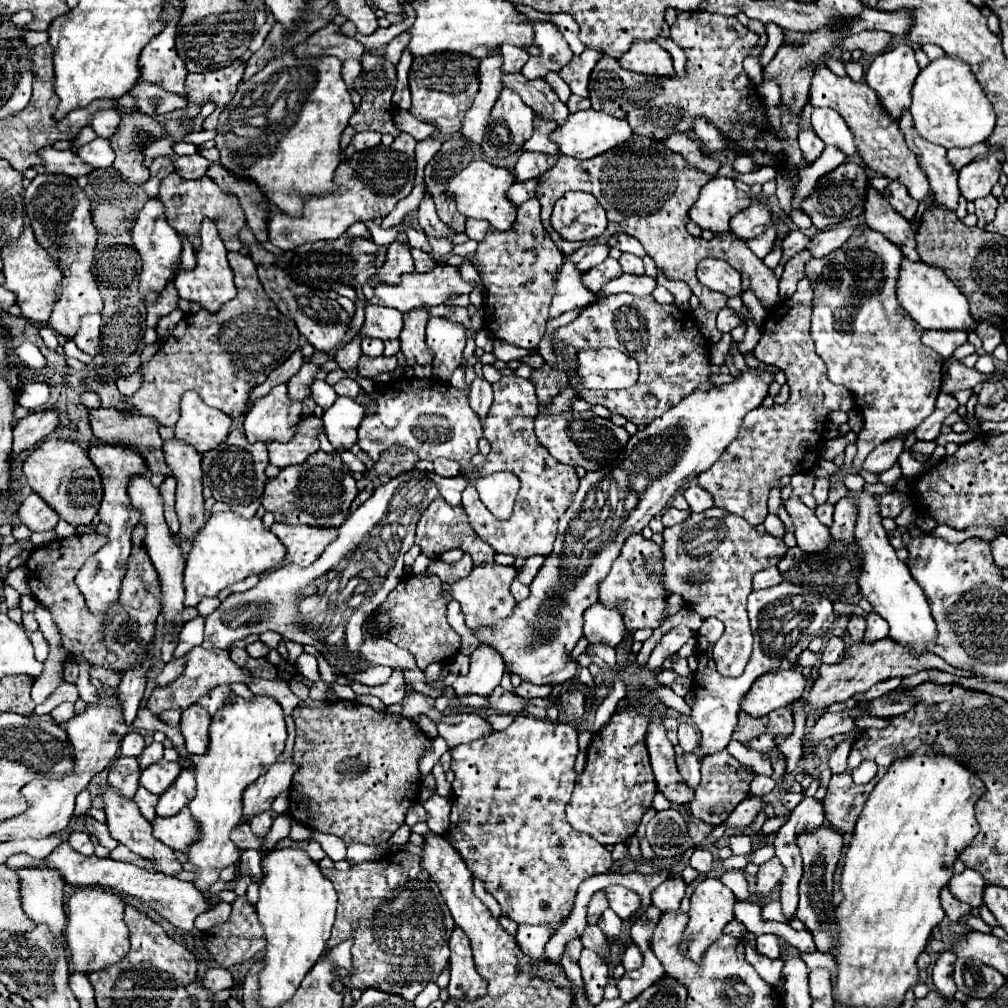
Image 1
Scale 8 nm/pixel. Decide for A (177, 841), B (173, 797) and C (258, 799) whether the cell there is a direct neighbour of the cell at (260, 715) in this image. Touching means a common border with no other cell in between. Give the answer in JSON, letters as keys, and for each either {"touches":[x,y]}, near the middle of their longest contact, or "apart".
{"A":{"touches":[197,829]},"B":{"touches":[195,788]},"C":{"touches":[247,787]}}

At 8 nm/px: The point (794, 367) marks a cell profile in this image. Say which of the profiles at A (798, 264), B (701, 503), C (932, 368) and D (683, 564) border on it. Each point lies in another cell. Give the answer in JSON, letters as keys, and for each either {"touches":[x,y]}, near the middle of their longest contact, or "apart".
{"A":{"touches":[795,290]},"B":{"touches":[707,491]},"C":{"touches":[817,352]},"D":{"touches":[736,514]}}

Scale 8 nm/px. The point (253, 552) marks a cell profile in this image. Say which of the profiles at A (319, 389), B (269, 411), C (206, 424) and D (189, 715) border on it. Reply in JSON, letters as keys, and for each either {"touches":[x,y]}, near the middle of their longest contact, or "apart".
{"A":"apart","B":"apart","C":"apart","D":"apart"}

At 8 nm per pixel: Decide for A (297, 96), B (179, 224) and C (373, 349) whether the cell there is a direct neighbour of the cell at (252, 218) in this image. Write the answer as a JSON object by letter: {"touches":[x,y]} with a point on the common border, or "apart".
{"A":{"touches":[245,179]},"B":{"touches":[231,195]},"C":"apart"}

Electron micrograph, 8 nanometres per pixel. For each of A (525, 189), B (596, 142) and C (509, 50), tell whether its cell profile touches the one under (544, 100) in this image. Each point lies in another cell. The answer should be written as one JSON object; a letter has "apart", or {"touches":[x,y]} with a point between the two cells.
{"A":"apart","B":{"touches":[565,120]},"C":{"touches":[512,71]}}

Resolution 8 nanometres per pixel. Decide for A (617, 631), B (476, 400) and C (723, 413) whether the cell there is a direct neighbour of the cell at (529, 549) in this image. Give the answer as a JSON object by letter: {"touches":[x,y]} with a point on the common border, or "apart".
{"A":"apart","B":{"touches":[491,403]},"C":{"touches":[561,515]}}

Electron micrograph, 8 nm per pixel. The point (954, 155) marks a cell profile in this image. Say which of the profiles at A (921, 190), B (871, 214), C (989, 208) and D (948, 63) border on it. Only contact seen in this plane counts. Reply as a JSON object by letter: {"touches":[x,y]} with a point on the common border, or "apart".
{"A":"apart","B":"apart","C":"apart","D":{"touches":[967,146]}}

